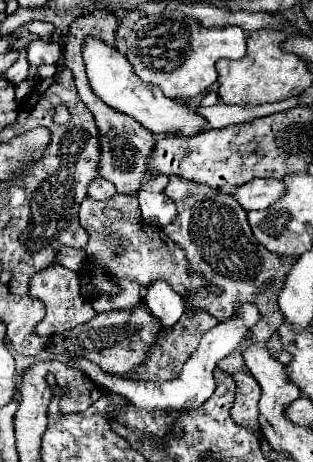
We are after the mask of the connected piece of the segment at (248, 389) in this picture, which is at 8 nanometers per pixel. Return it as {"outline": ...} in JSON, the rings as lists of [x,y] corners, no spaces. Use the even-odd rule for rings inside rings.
{"outline":[[[247,370],[235,372],[233,380],[235,380],[235,386],[237,386],[237,394],[235,394],[235,404],[229,412],[231,418],[239,426],[259,430],[259,422],[257,422],[257,416],[259,416],[257,402],[259,402],[259,396],[261,396],[259,384],[255,382],[255,378],[251,378],[251,374]]]}

